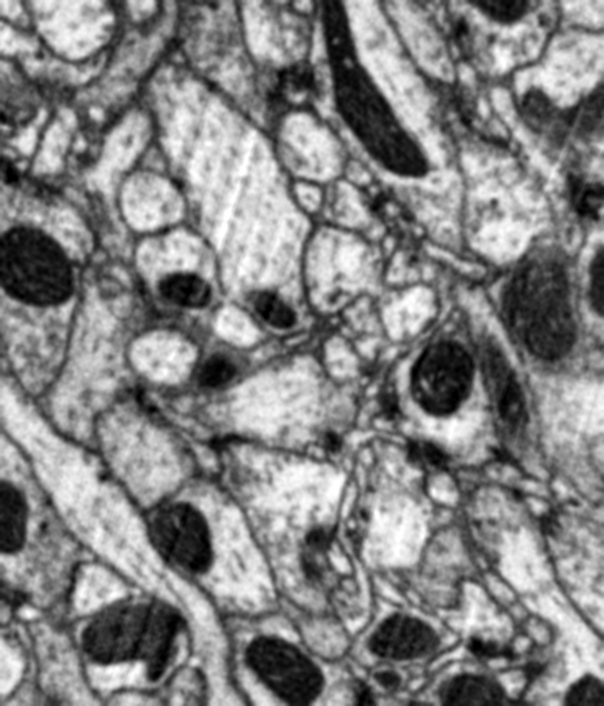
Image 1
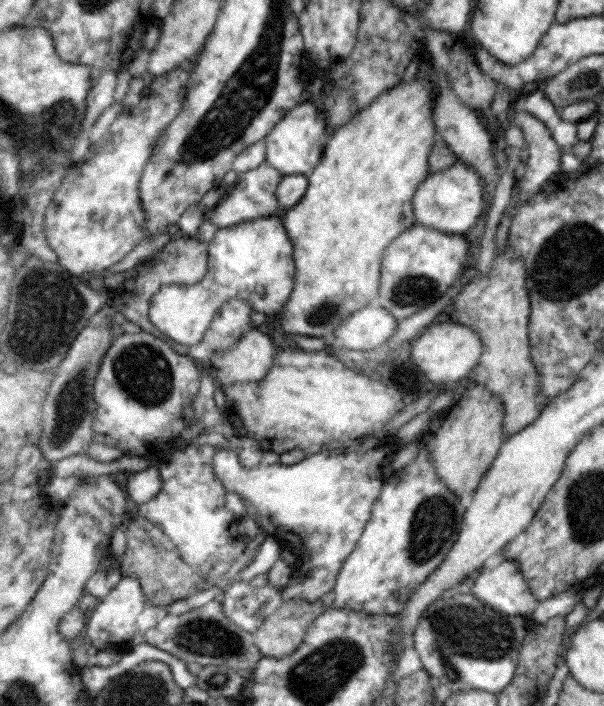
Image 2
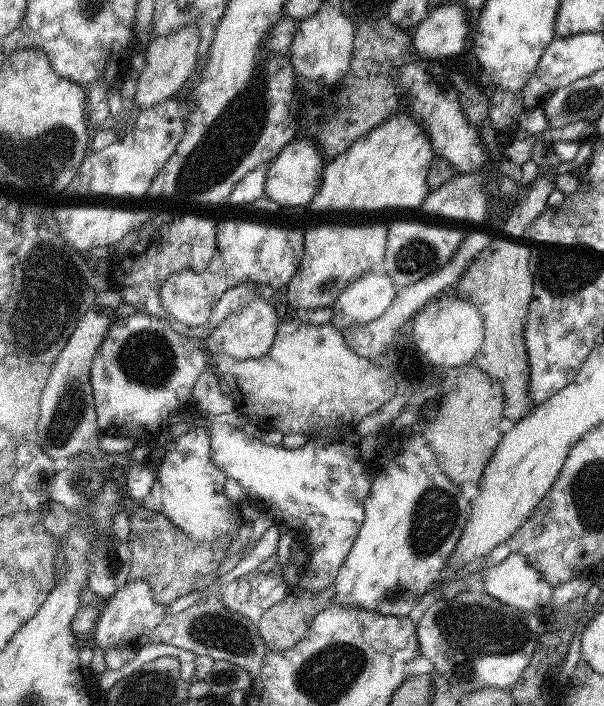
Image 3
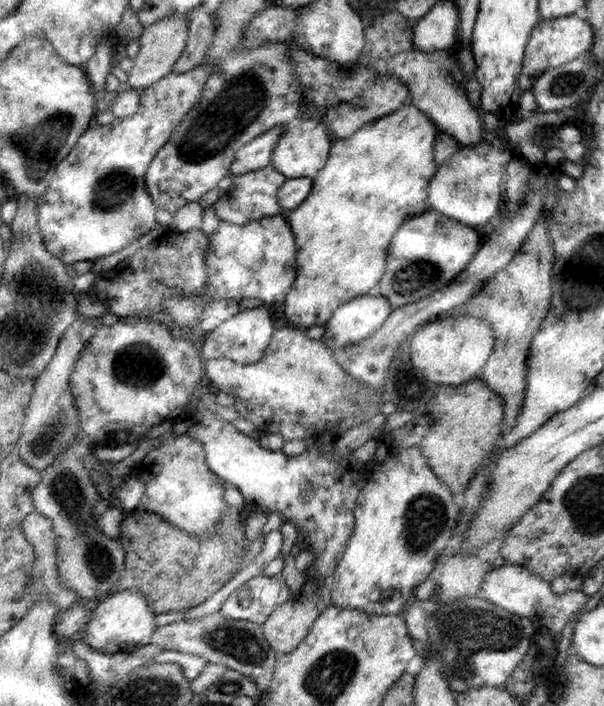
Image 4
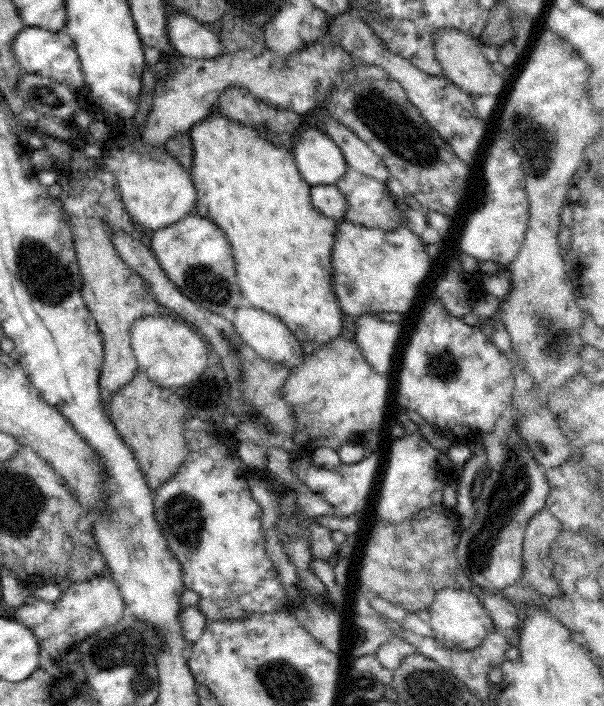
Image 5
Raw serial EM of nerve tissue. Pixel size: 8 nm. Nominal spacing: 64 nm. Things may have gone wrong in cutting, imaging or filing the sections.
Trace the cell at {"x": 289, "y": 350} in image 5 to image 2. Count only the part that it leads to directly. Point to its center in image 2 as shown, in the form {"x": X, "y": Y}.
{"x": 362, "y": 332}

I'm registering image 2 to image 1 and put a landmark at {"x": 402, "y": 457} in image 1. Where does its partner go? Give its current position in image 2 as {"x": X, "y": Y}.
{"x": 186, "y": 458}

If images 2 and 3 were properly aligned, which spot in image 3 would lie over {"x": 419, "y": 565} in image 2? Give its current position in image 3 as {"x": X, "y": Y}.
{"x": 421, "y": 564}

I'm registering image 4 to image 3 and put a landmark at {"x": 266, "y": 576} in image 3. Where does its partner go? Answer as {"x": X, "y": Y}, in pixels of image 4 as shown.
{"x": 270, "y": 582}

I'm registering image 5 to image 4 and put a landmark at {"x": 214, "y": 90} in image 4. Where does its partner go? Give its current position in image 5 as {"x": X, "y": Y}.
{"x": 398, "y": 94}

